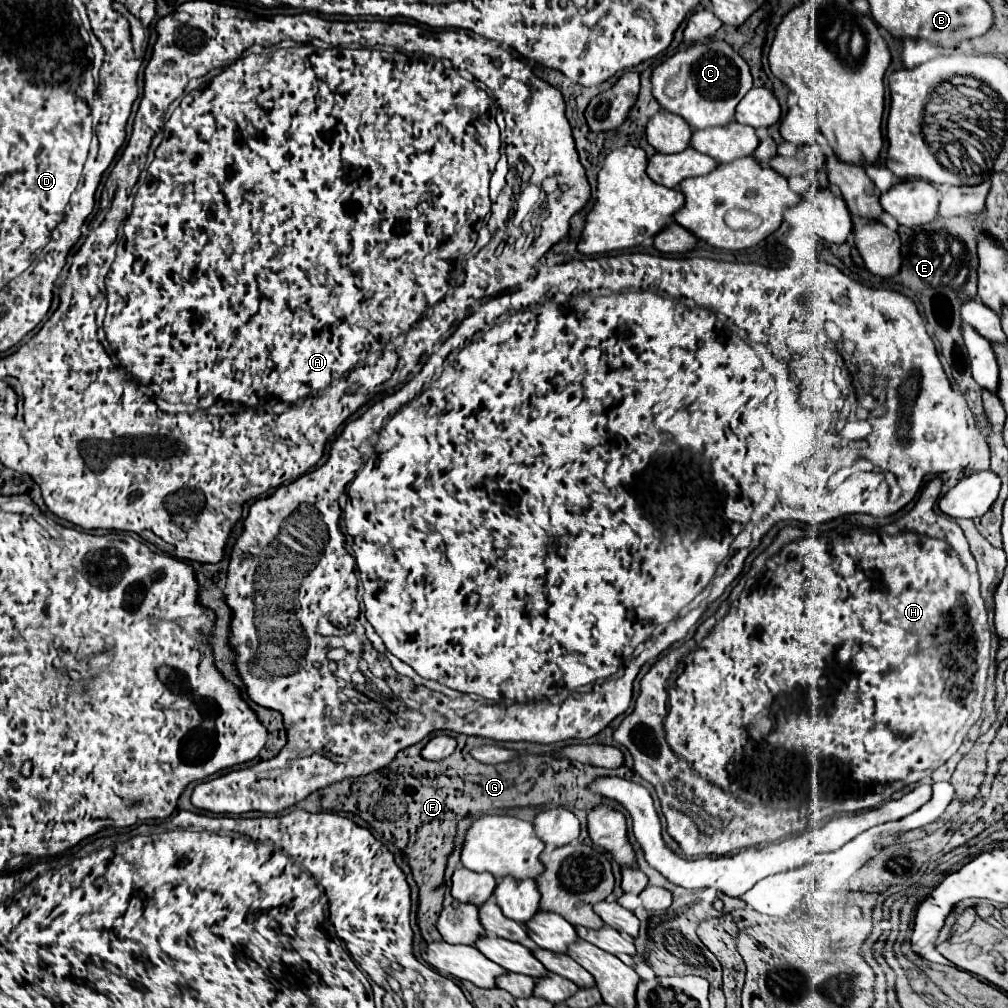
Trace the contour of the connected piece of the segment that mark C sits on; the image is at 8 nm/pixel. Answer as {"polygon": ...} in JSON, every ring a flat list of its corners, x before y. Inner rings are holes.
{"polygon":[[706,40,688,46,686,50,676,52,668,60,652,72,652,96,658,104,674,114,680,114,692,128,708,128,708,126,724,126,734,118,734,110,738,102,748,94,752,88,752,74,746,60,728,44,718,40],[682,76,684,90,678,96,670,98,664,88,670,78]]}

